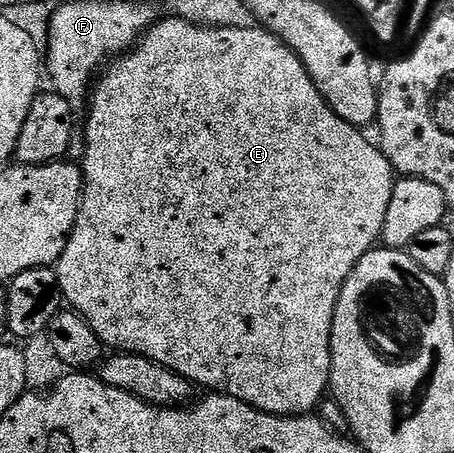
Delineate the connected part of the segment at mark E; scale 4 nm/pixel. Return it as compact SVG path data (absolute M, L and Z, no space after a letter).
M173 17L164 18L161 22L159 19L155 24L149 26L140 41L131 50L119 55L99 75L98 81L91 91L90 106L92 102L92 111L88 114L88 123L85 126L83 123L82 126L82 137L86 144L86 152L82 159L84 195L80 198L80 211L76 217L72 234L68 237L68 243L62 252L60 261L54 266L56 275L60 278L60 293L63 301L88 321L90 328L100 337L105 347L111 348L113 351L137 354L143 358L154 360L158 364L170 368L176 374L181 374L187 382L191 382L197 387L205 386L205 391L228 394L231 398L242 400L267 414L281 414L287 418L311 415L315 411L312 409L323 400L324 394L326 398L330 390L328 385L330 364L332 363L330 360L330 328L334 320L334 308L338 304L338 296L342 292L342 284L346 284L346 280L350 276L350 272L354 272L358 260L362 260L362 256L366 256L366 252L370 252L381 241L382 224L386 224L386 208L390 208L390 196L392 195L394 181L392 165L379 145L373 139L371 142L364 135L367 133L361 127L351 126L349 122L342 120L342 116L338 116L334 112L334 108L330 108L330 104L324 99L322 92L318 92L310 72L306 72L302 60L277 34L272 34L263 28L197 25L195 22L188 21L187 18Z

